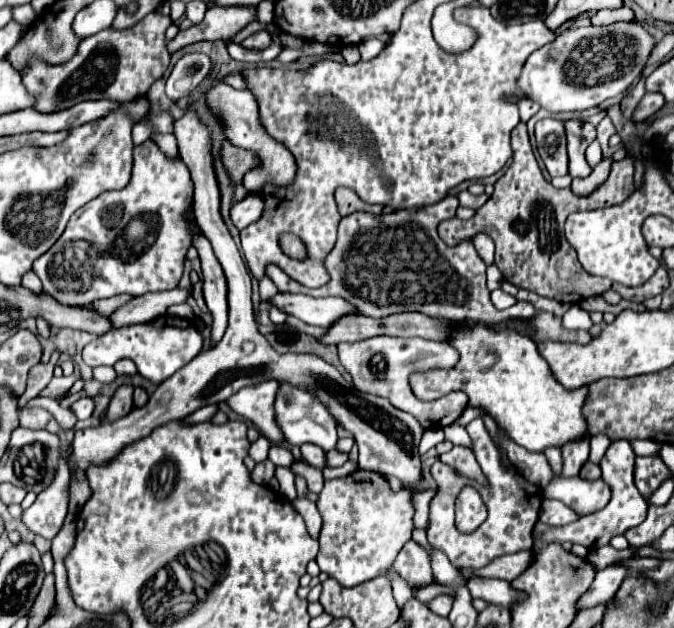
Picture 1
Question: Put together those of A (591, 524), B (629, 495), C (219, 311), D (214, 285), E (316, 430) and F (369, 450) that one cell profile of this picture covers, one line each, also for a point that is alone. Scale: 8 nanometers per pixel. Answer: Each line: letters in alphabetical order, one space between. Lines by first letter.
A B
C D
E
F

